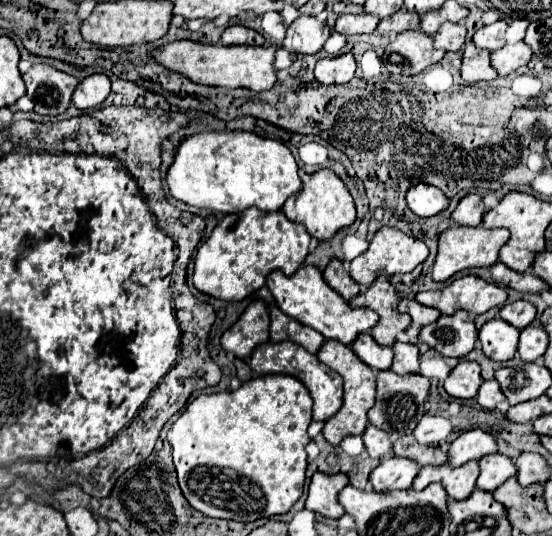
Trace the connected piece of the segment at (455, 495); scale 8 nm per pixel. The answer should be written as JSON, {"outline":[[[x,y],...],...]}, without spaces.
{"outline":[[[470,460],[470,462],[466,462],[464,466],[458,466],[458,468],[450,468],[448,464],[424,466],[418,472],[418,476],[414,478],[412,488],[422,490],[424,486],[438,482],[438,484],[444,486],[450,500],[464,500],[472,494],[478,474],[480,474],[480,470],[478,470],[476,460]]]}

